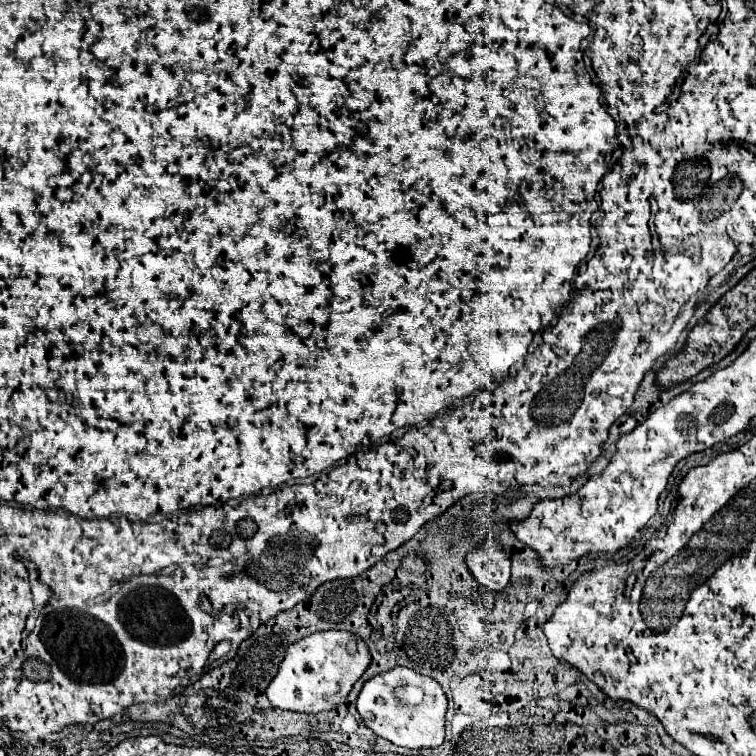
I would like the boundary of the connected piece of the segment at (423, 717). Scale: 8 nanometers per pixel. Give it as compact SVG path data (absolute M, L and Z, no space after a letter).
M393 668L369 678L359 692L357 710L367 728L397 746L411 750L435 748L445 738L447 696L437 680L421 676L411 668Z

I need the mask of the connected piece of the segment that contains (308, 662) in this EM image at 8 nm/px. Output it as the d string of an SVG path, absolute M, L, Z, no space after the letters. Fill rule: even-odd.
M327 630L327 632L311 634L307 638L297 640L295 644L287 648L285 658L281 660L275 678L267 686L267 698L273 708L281 708L281 710L308 714L333 710L347 700L347 694L351 692L359 676L365 672L369 662L371 662L371 654L367 646L363 644L359 636L351 632ZM305 644L311 644L311 646L305 646ZM299 674L303 678L295 678Z

